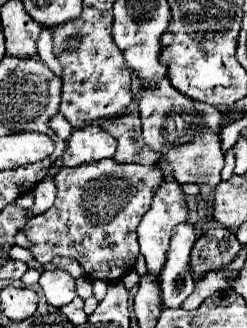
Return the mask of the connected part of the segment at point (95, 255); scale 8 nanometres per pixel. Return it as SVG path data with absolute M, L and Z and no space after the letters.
M113 158L99 160L95 164L81 164L75 168L61 166L55 172L53 178L57 186L57 198L55 204L41 216L31 218L23 226L23 234L31 242L31 256L39 264L47 264L53 256L71 256L75 258L89 280L109 280L115 282L121 276L125 276L133 266L135 258L139 254L137 244L137 226L143 218L143 214L151 206L151 198L157 190L157 186L163 182L163 172L155 166L141 166L141 164L119 164Z

